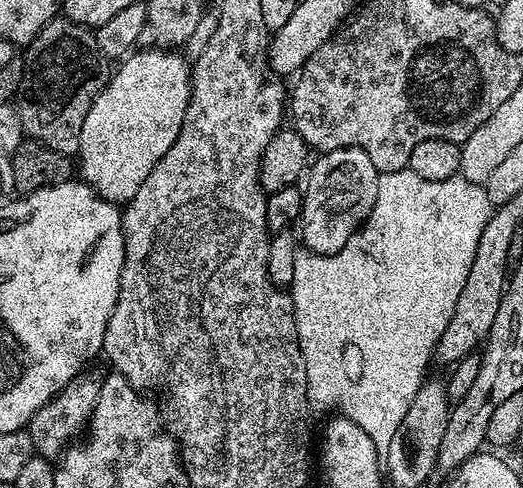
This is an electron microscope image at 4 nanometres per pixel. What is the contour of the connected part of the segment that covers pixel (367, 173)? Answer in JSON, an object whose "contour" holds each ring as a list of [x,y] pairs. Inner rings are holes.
{"contour":[[[355,147],[322,152],[318,157],[321,158],[312,162],[303,185],[305,198],[299,218],[299,241],[310,253],[337,253],[371,215],[379,174],[375,163],[367,159],[367,151]]]}

